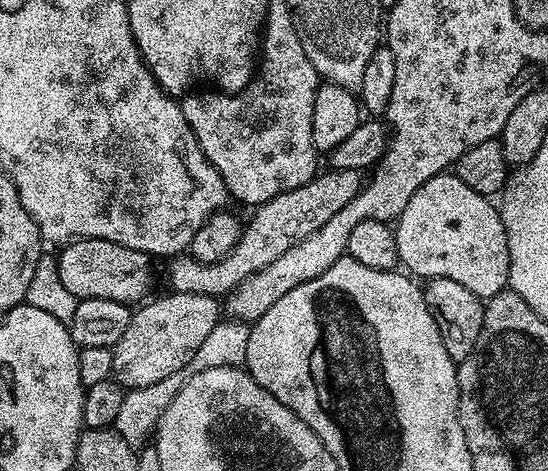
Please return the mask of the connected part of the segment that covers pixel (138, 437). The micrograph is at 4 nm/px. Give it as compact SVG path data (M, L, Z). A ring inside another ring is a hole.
M231 318L221 319L220 323L214 326L214 330L210 330L210 335L203 340L202 346L198 346L194 358L190 358L183 372L170 374L170 378L162 378L162 382L153 382L150 386L127 389L114 425L116 433L132 448L139 450L145 447L153 439L162 414L166 414L166 406L170 406L170 402L174 402L174 394L182 390L186 377L198 374L202 370L214 370L214 366L238 368L243 365L246 358L246 342L250 342L248 330L247 323Z

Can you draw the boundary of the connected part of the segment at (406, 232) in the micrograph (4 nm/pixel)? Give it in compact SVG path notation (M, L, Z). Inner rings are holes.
M454 174L435 176L422 185L414 198L406 202L406 210L402 210L400 219L395 221L394 231L400 264L413 277L450 278L481 298L496 296L508 288L510 250L506 246L506 230L499 207L489 197L478 194L478 190L470 190L470 186L466 186L466 182L462 182Z

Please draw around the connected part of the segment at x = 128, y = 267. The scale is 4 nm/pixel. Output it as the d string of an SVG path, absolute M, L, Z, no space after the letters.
M102 238L73 240L63 245L56 256L58 278L62 278L66 290L70 290L77 301L110 298L110 302L122 302L129 306L139 305L149 295L152 264L153 257L146 253L118 246L118 242L106 242Z

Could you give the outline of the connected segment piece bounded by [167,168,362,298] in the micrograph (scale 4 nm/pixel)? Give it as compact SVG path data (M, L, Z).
M332 168L328 172L321 171L312 177L310 182L298 186L294 190L286 190L255 209L252 221L244 224L242 238L238 238L238 246L213 264L195 260L190 254L171 257L168 264L168 280L171 291L186 294L206 294L217 298L227 297L242 281L250 278L250 274L258 274L270 262L274 262L290 246L298 246L302 238L310 238L318 226L330 222L354 194L360 192L361 173L354 170L338 170Z

